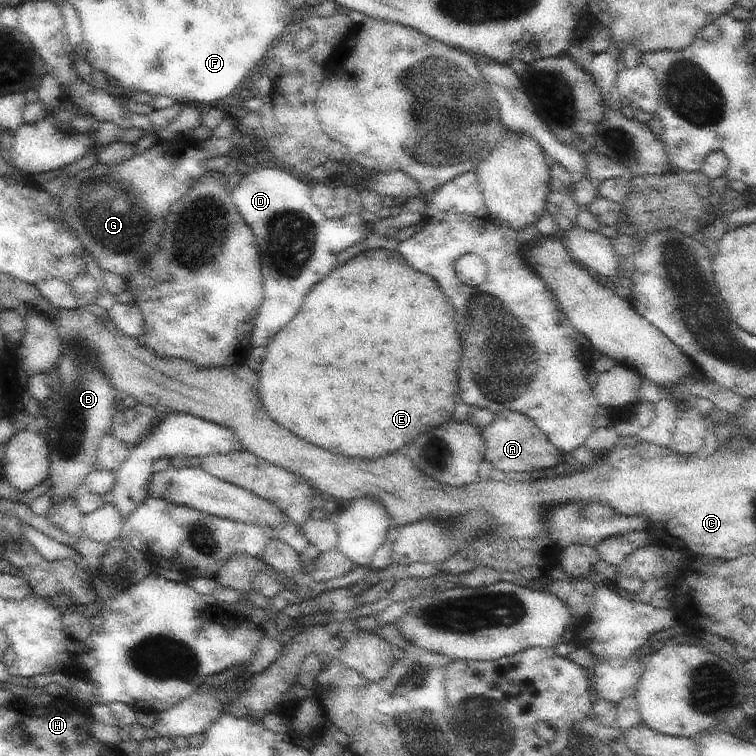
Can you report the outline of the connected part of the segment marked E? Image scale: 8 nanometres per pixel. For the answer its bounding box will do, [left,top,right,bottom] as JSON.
[259,249,462,459]

